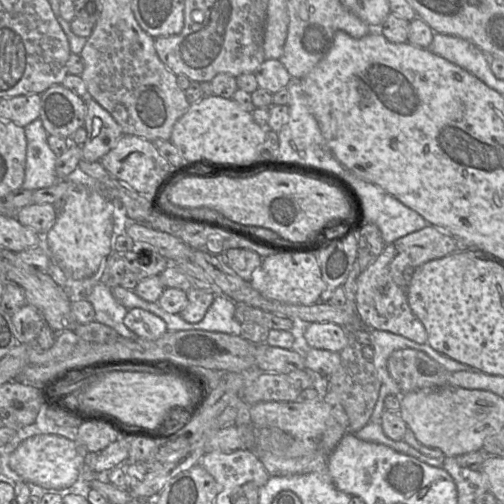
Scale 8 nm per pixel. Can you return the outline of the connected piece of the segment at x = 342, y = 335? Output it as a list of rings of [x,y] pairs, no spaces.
[[[334,323],[306,324],[304,337],[311,348],[340,353],[347,345],[345,329]]]

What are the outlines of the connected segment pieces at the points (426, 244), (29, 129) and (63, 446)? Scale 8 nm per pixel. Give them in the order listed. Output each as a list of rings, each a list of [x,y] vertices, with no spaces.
[[[433,225],[410,233],[387,244],[378,258],[357,279],[356,306],[359,316],[368,330],[391,332],[419,344],[428,343],[426,329],[408,305],[408,285],[414,271],[424,263],[443,258],[457,251],[473,248]]]
[[[40,118],[24,127],[27,140],[25,176],[22,188],[35,191],[56,184],[57,157],[48,145],[48,133]]]
[[[56,434],[29,437],[9,455],[9,467],[22,481],[36,484],[47,491],[61,491],[74,485],[82,474],[83,464],[79,443]]]

